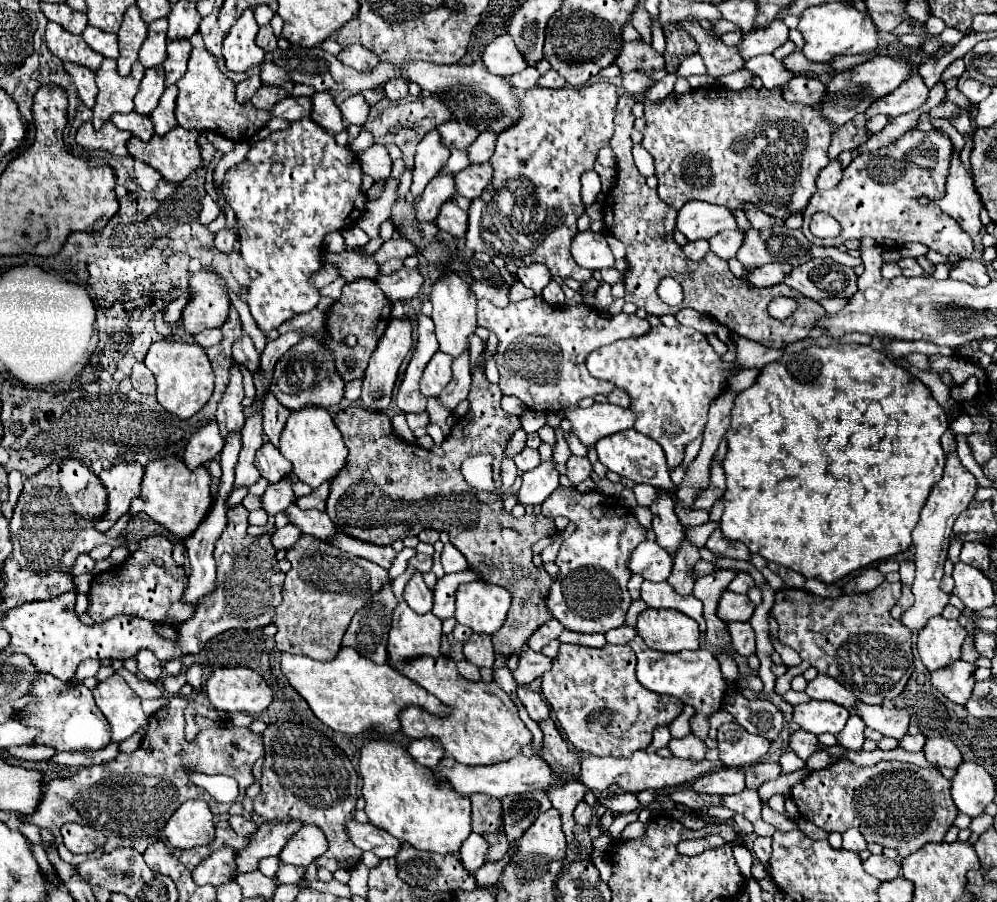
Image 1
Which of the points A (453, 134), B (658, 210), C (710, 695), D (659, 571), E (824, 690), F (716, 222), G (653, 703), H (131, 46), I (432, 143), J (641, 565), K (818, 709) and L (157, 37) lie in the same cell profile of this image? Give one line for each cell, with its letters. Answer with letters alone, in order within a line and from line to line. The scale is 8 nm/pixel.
A
B
C
D J
E
F
G
H
I
K
L

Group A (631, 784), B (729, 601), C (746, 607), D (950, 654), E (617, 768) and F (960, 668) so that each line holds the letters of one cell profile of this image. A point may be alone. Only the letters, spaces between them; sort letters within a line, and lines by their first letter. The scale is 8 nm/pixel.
A E
B C
D
F

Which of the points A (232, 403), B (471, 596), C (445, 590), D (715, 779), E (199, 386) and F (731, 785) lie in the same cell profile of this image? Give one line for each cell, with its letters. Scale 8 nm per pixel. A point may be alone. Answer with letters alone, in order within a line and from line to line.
A
B
C
D F
E

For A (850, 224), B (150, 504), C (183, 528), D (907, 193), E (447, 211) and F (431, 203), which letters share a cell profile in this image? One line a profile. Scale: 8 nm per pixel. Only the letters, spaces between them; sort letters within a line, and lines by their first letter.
A D
B C
E
F

